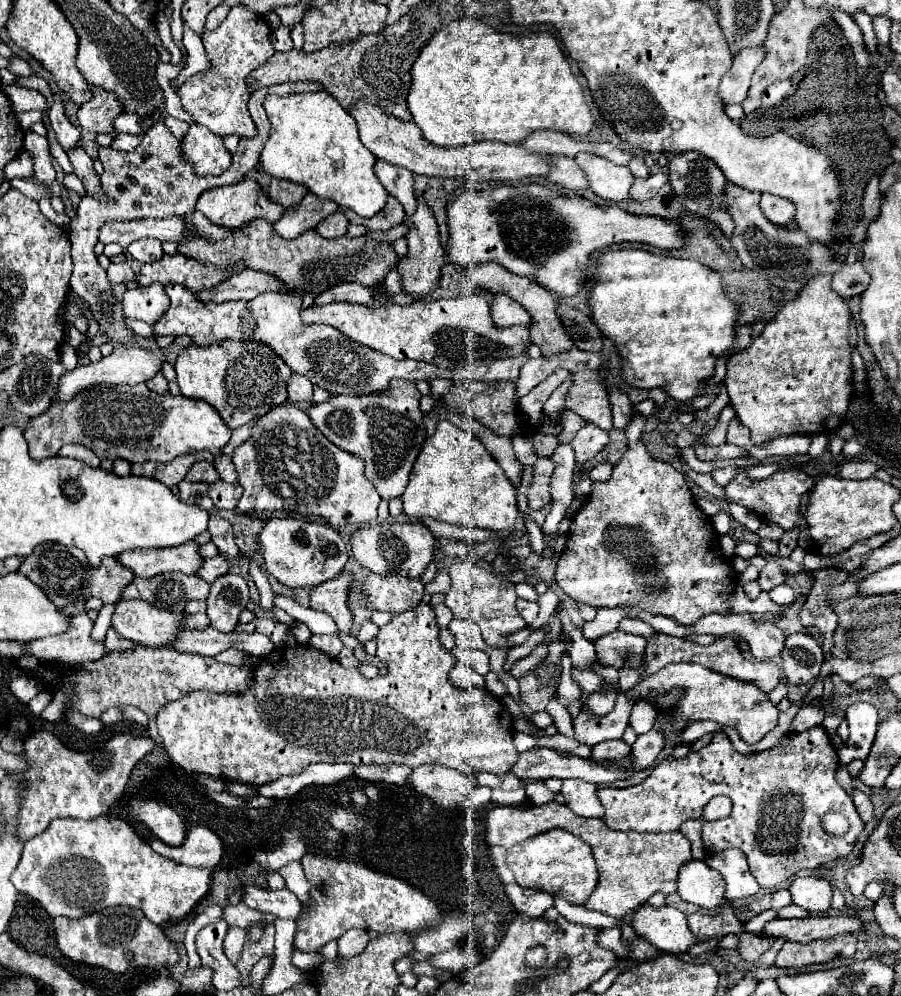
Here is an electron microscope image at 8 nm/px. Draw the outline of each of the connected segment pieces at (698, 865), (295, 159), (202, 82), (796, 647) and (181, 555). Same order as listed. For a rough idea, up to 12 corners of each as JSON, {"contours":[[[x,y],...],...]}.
{"contours":[[[704,860],[680,868],[678,894],[716,910],[724,880]],[[326,90],[266,96],[276,178],[358,216],[388,200]],[[238,4],[202,34],[210,68],[170,80],[214,134],[254,136],[244,82],[276,54],[266,16]],[[786,636],[780,666],[788,684],[812,682],[824,662],[814,636]],[[196,542],[180,548],[130,550],[116,556],[140,578],[198,574]]]}

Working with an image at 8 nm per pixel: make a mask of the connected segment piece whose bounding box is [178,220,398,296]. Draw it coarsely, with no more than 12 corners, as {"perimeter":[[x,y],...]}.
{"perimeter":[[266,220],[178,252],[214,266],[244,260],[314,296],[342,282],[376,286],[398,262],[388,242],[282,240]]}

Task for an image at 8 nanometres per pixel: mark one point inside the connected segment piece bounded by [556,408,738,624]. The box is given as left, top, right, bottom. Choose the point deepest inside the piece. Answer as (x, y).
(638, 540)

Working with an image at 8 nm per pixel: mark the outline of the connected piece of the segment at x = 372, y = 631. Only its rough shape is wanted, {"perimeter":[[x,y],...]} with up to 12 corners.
{"perimeter":[[366,621],[357,638],[363,644],[376,637],[378,626]]}

